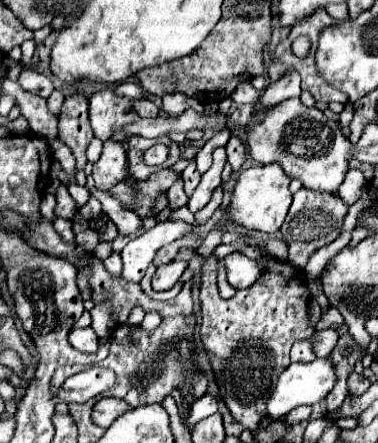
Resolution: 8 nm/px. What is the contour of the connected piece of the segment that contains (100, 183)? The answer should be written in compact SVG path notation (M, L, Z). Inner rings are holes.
M105 141L101 159L93 165L93 179L95 187L101 191L111 189L127 175L127 155L121 143Z

